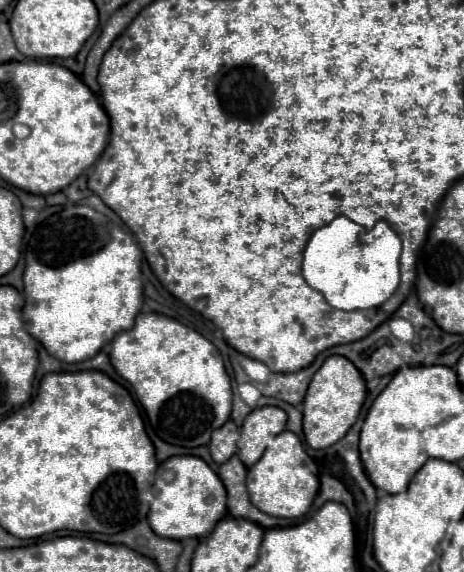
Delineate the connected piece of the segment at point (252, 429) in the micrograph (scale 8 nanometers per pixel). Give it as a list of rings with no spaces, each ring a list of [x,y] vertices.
[[[261,407],[247,415],[241,427],[239,439],[239,459],[251,467],[259,461],[265,451],[265,439],[277,435],[285,429],[287,413],[279,407]]]

